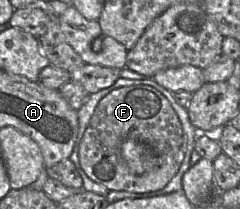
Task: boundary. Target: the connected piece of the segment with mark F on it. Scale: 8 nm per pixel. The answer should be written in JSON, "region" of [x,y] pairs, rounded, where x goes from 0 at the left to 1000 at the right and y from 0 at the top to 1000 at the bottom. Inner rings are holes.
{"region":[[[571,397],[467,431],[408,493],[329,699],[329,766],[342,809],[396,871],[454,909],[604,923],[679,904],[733,837],[767,761],[771,646],[742,550],[704,483],[629,407]],[[558,665],[625,694],[654,737],[654,794],[592,837],[554,833],[504,737],[521,670]]]}

